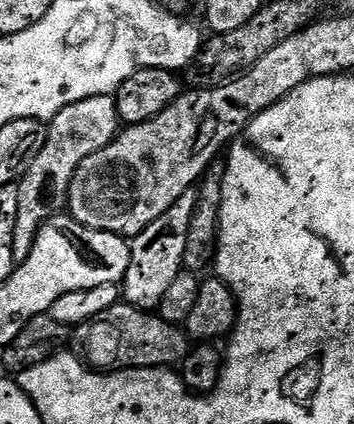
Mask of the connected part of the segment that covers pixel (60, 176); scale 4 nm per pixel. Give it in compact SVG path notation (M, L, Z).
M89 97L80 103L72 103L64 107L59 113L51 117L46 129L46 142L33 154L29 162L28 170L30 174L26 178L23 176L20 181L19 191L25 196L31 196L33 192L43 195L46 189L46 180L50 177L50 185L59 191L65 190L68 185L68 178L74 170L88 159L96 151L100 151L107 143L114 141L120 132L120 121L117 116L109 116L108 122L98 121L94 117L94 112L99 112L100 105L97 97Z

